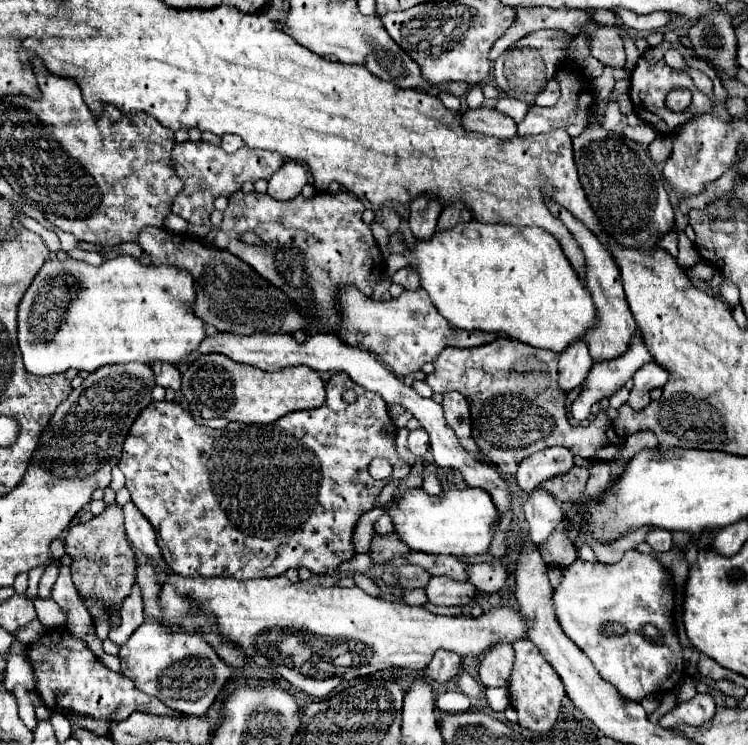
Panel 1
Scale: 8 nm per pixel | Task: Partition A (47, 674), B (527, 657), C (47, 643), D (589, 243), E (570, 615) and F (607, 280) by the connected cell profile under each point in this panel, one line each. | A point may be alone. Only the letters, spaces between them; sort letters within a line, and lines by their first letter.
A C
B
D F
E

